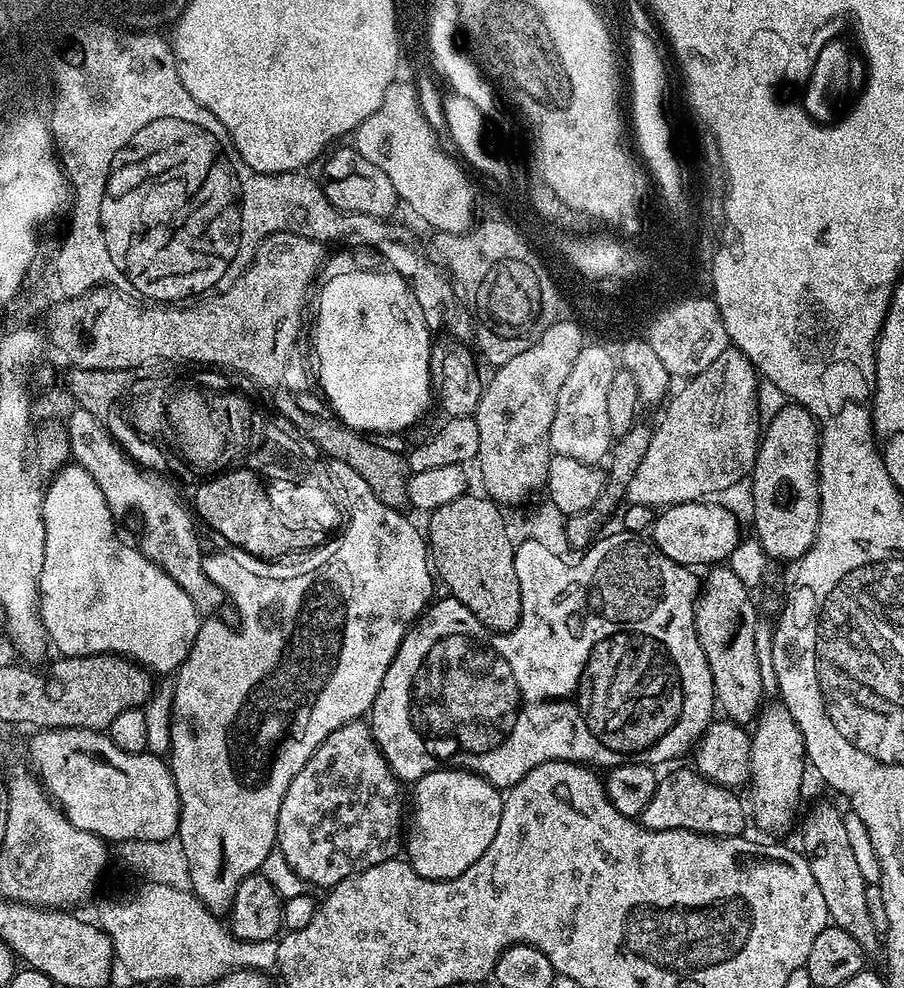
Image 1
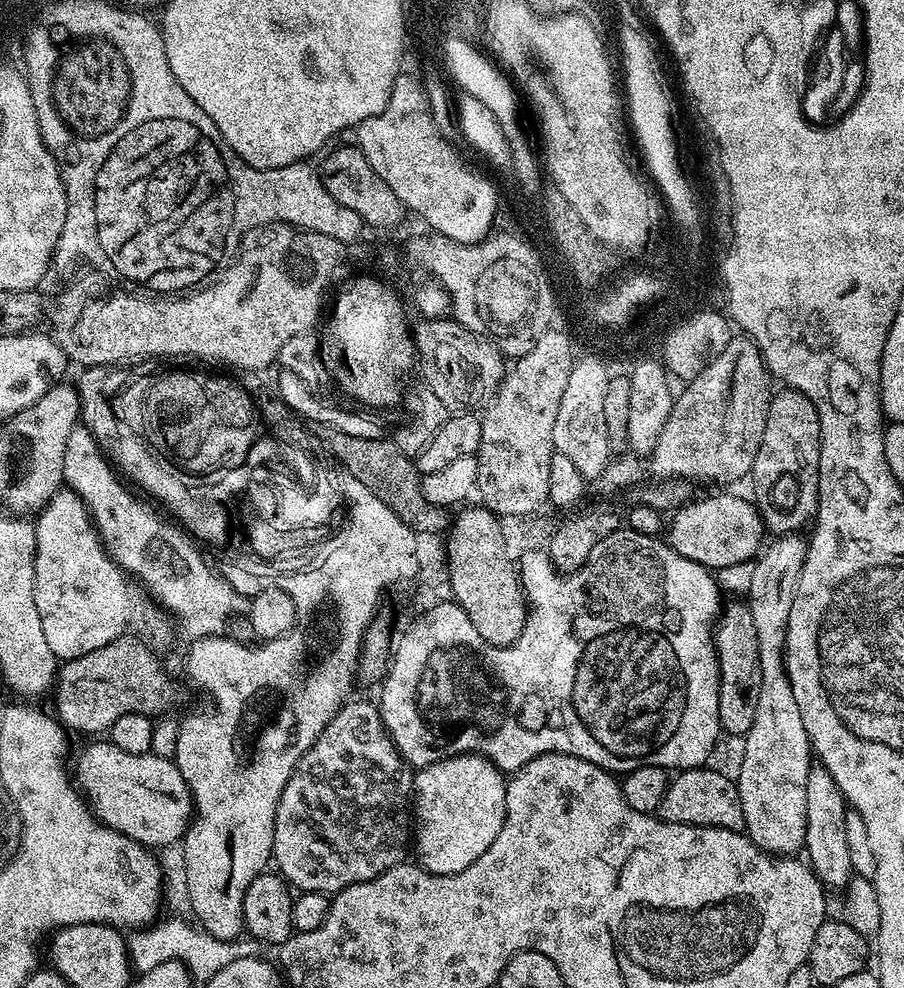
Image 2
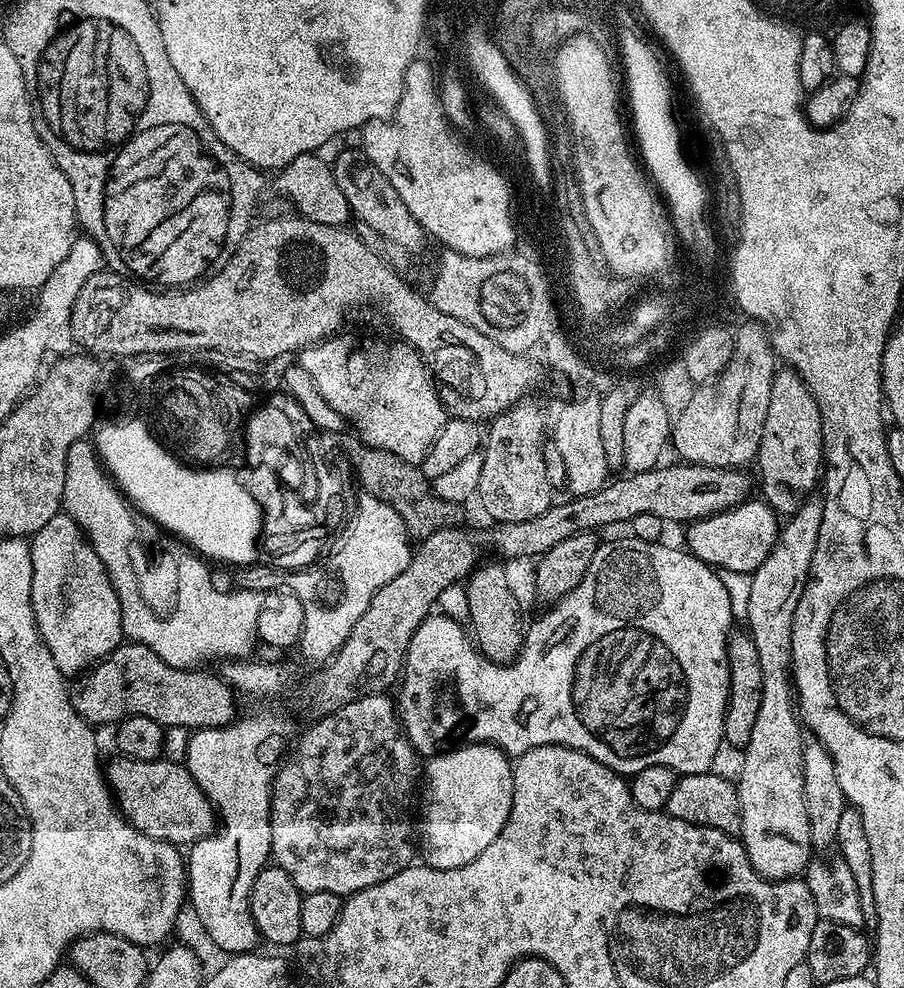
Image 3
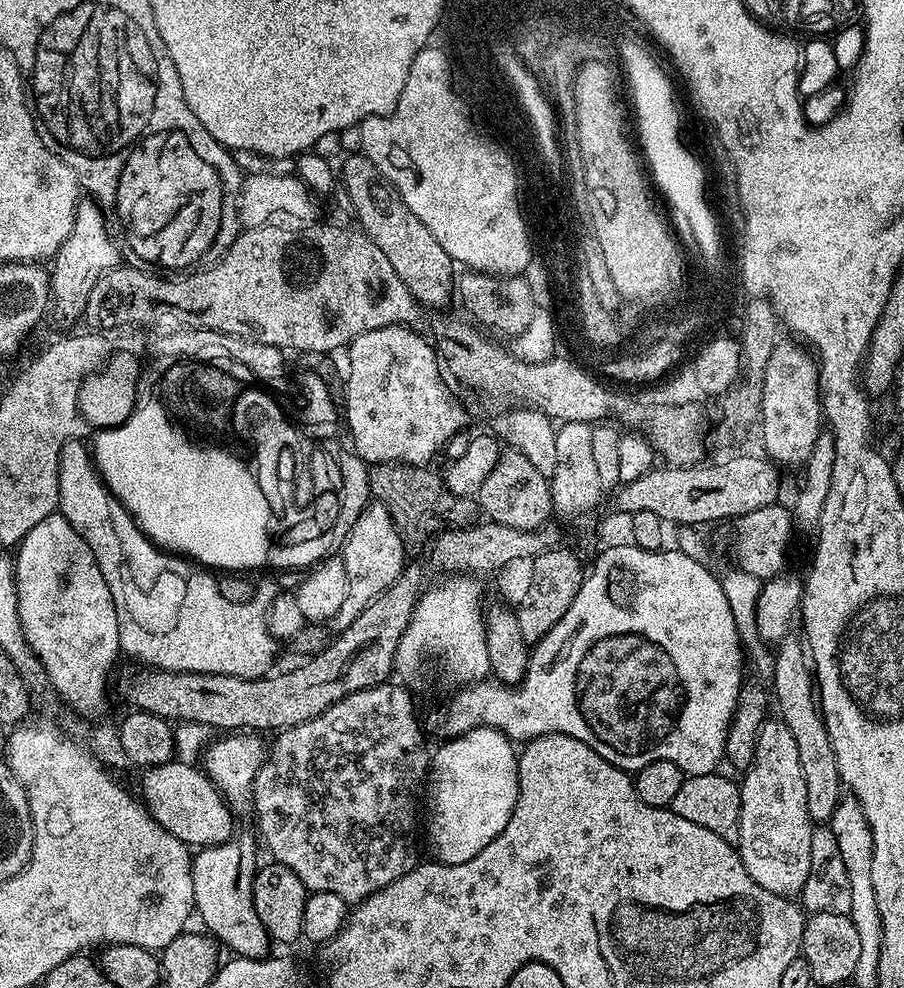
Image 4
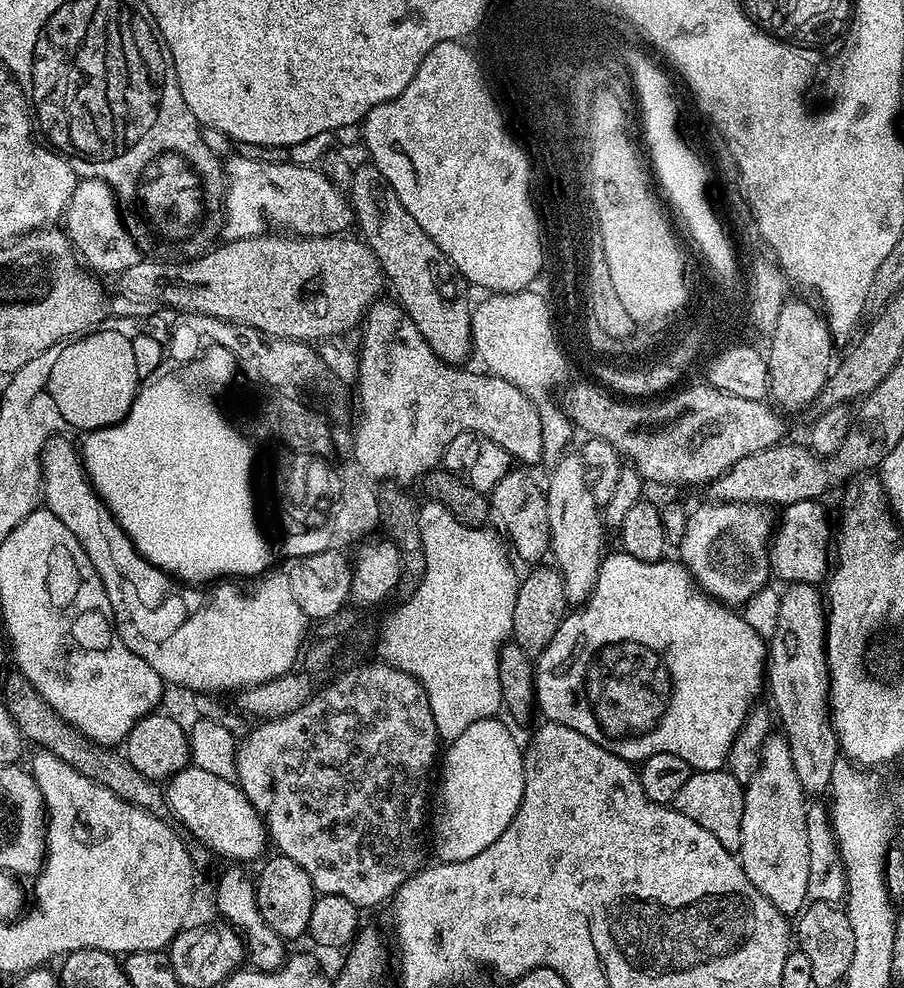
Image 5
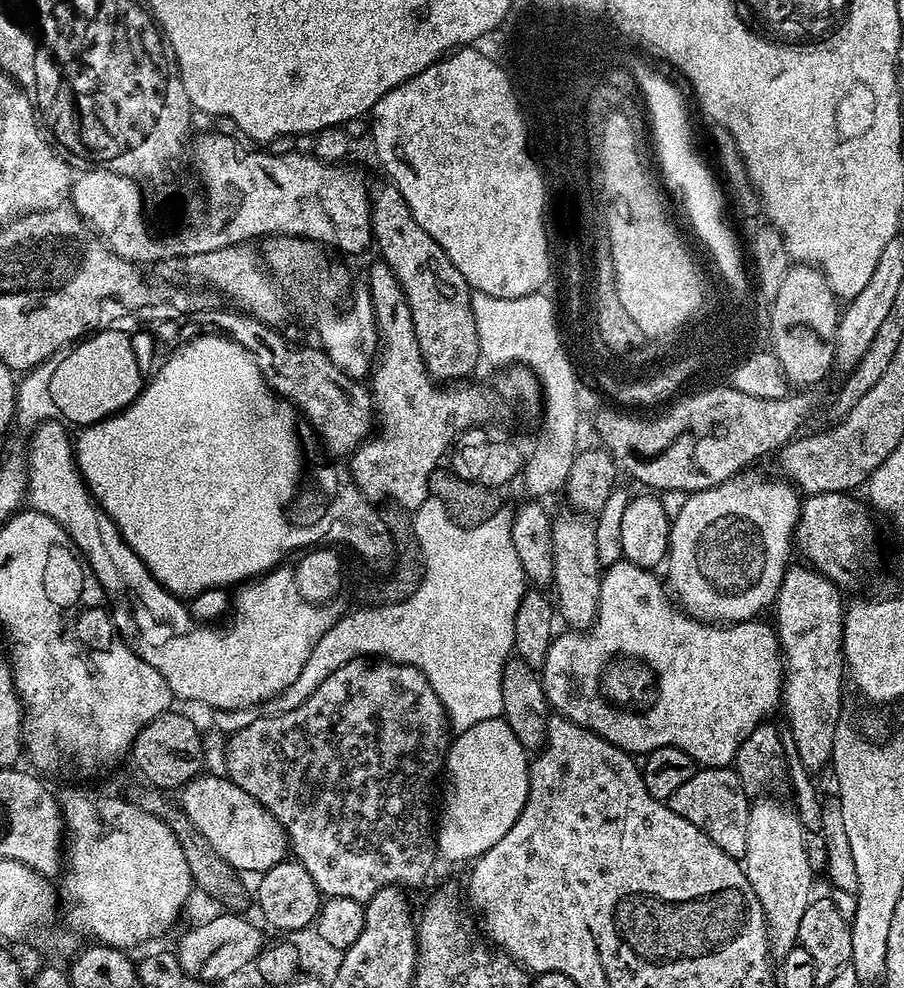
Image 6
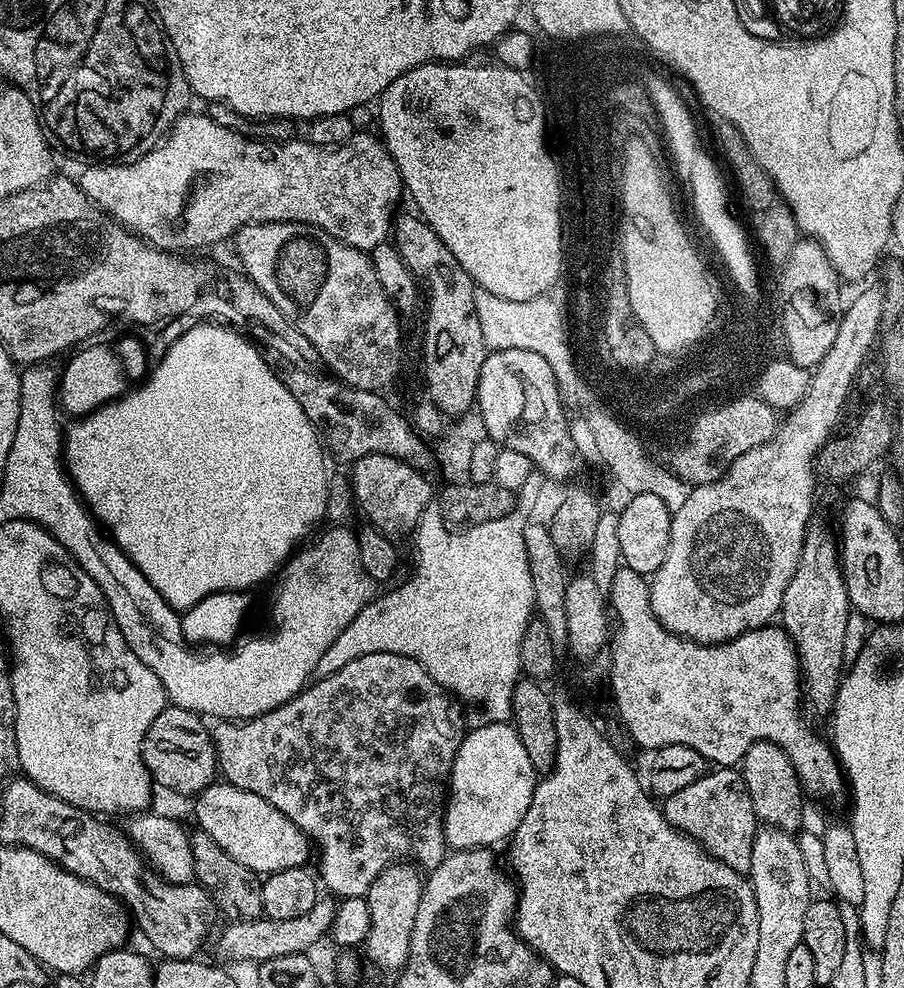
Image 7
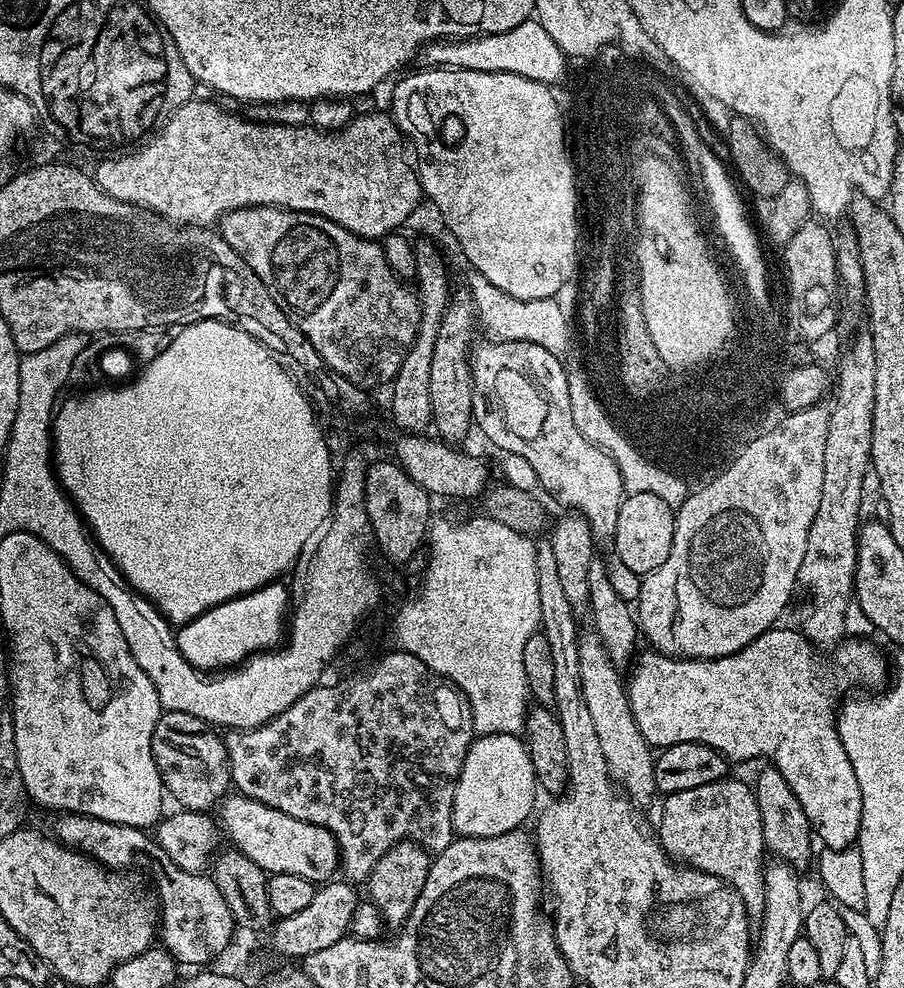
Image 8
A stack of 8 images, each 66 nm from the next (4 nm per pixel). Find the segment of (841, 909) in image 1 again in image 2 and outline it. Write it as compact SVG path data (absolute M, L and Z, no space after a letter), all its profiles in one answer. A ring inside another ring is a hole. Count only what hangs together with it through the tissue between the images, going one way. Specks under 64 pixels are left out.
M812 766L806 779L806 826L802 852L812 873L829 889L847 889L849 881L854 876L850 862L850 848L846 846L848 811L850 811L849 805L845 801L842 790L838 790L838 782L830 778L830 770Z

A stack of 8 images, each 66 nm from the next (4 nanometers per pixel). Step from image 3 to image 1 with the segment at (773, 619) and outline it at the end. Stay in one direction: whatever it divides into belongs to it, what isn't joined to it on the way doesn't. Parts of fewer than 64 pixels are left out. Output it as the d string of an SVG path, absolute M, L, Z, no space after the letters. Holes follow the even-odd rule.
M781 702L768 705L759 713L753 732L751 733L751 770L749 772L752 804L750 800L750 814L754 816L755 822L764 830L782 830L788 827L798 808L798 802L802 794L804 782L804 768L806 772L805 744L798 730L797 724L790 717Z

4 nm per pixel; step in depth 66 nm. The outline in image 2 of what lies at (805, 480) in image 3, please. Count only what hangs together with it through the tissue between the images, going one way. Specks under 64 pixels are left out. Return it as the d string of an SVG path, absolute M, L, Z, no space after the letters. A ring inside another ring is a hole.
M780 390L773 395L766 414L766 430L763 431L762 442L754 459L750 481L756 509L764 520L765 529L769 533L787 536L788 533L799 533L800 528L807 529L813 523L816 507L820 501L818 494L818 462L820 461L820 419L818 410L814 410L814 402L806 398L806 394L791 390Z

